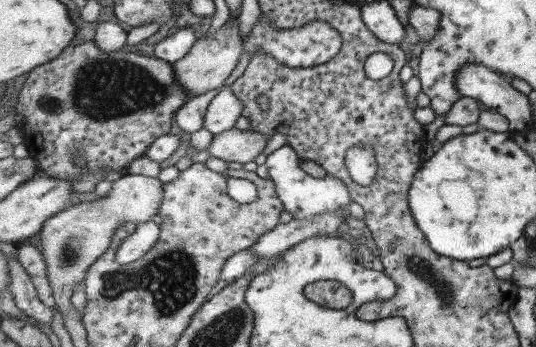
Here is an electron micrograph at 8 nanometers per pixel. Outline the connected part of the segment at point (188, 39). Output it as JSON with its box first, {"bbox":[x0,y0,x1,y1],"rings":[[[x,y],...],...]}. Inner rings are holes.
{"bbox":[154,26,197,64],"rings":[[[190,26],[179,28],[173,35],[160,36],[154,49],[154,56],[173,64],[182,60],[197,42]]]}

